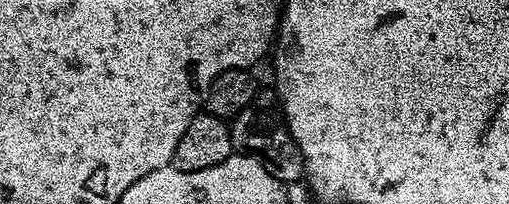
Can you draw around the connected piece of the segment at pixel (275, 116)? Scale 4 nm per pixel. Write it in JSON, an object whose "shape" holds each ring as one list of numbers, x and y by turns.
{"shape":[[259,89,258,95,229,123,230,139,234,150,239,154,251,154,262,159,264,168,276,176,283,184,303,181,306,165,298,152,296,140,292,140,292,132,288,128,286,113,282,111,282,101,273,89]]}

